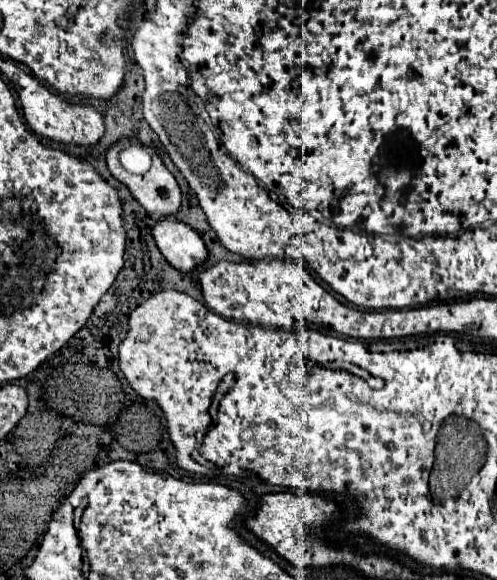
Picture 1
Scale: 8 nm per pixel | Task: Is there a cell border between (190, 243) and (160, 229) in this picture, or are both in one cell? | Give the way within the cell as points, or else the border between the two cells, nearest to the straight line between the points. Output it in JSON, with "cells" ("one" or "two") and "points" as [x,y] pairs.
{"cells":"one","points":[[177,237]]}

